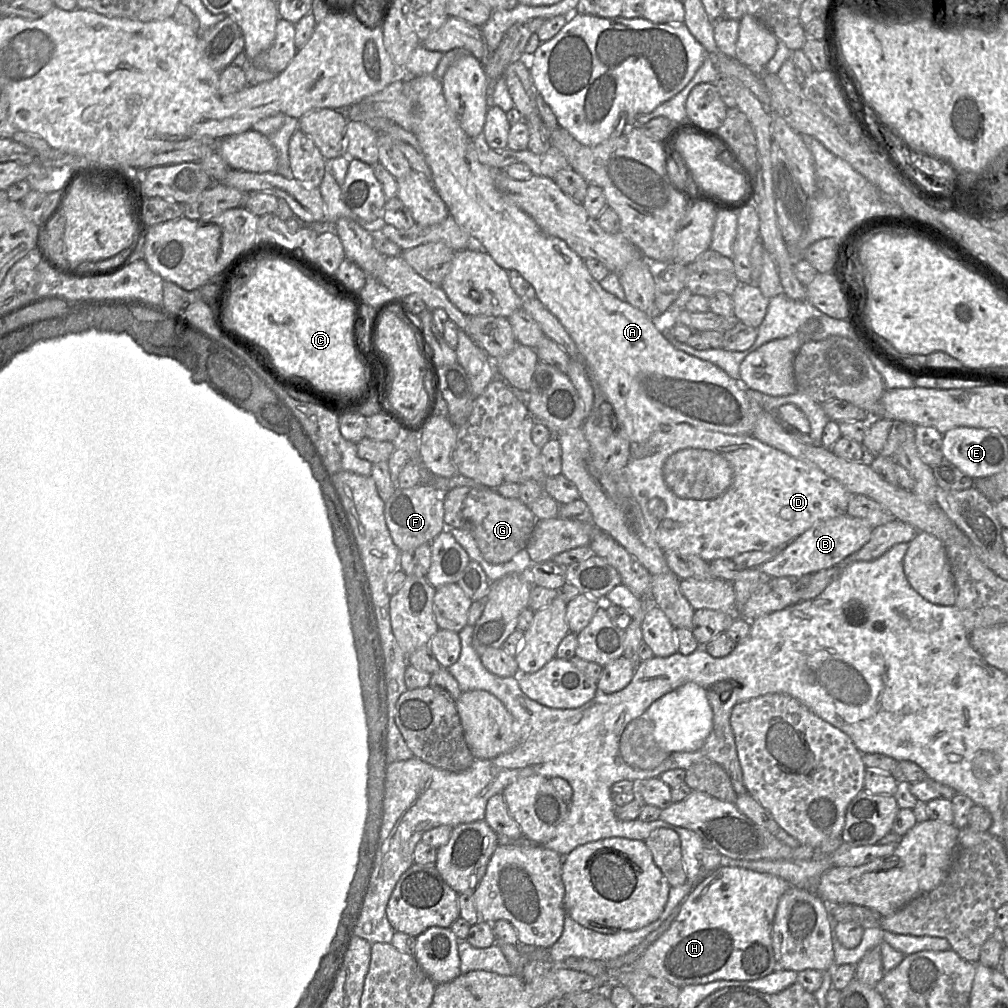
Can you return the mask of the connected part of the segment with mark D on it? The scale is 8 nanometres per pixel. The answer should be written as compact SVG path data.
M687 423L663 424L652 433L647 441L631 443L630 458L622 470L627 477L632 495L638 502L643 517L659 547L663 551L676 550L683 554L693 554L708 562L718 558L732 559L748 551L770 551L777 547L782 551L816 523L846 514L851 497L851 493L840 482L828 476L817 466L794 458L759 441L752 435L725 434L695 428Z

